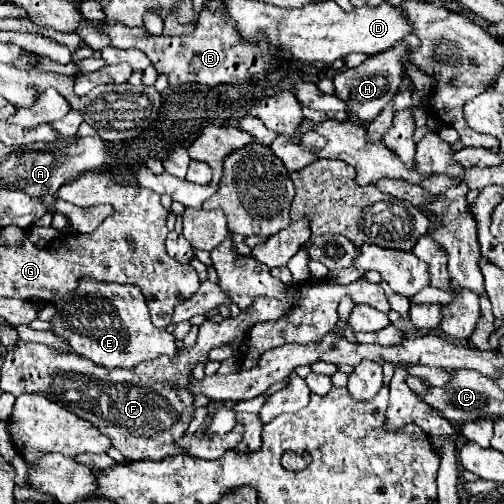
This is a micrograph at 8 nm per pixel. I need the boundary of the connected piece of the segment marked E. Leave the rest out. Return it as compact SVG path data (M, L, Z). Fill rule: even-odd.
M86 279L86 283L78 283L72 293L58 299L54 307L56 315L52 317L52 333L66 339L76 355L82 355L100 367L132 369L142 361L160 355L174 357L178 353L174 335L152 325L146 299L136 285Z

